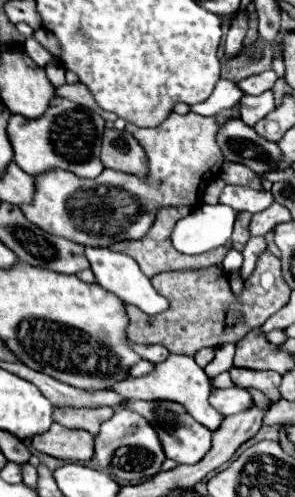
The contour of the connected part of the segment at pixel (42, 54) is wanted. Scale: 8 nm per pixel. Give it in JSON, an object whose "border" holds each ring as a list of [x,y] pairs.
{"border":[[[30,37],[30,39],[26,39],[26,43],[24,43],[24,51],[30,55],[30,59],[38,65],[38,67],[46,67],[48,63],[52,63],[54,61],[54,57],[34,39],[34,37]]]}

